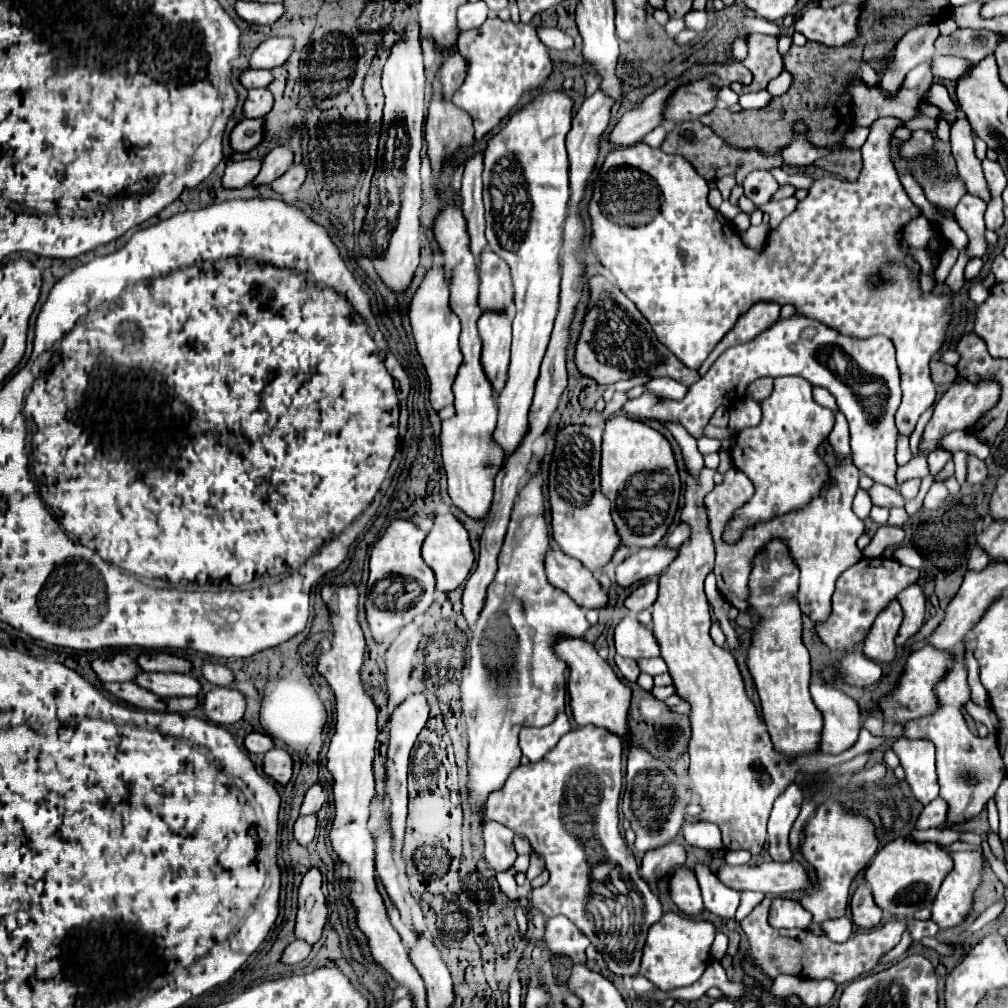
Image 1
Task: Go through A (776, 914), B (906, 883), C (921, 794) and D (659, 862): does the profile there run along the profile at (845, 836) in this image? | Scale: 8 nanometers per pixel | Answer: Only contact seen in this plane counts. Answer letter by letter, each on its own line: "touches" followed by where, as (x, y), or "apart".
A: touches (807, 910)
B: touches (871, 859)
C: apart
D: apart

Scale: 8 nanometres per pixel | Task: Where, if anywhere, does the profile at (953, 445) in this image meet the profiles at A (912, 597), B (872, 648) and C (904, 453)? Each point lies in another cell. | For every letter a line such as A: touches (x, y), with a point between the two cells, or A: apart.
A: apart
B: apart
C: apart

